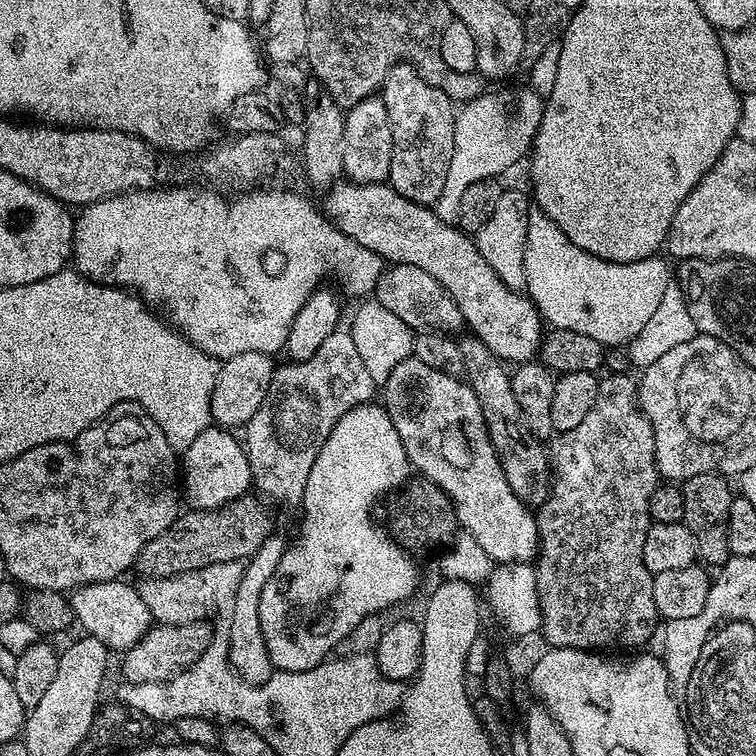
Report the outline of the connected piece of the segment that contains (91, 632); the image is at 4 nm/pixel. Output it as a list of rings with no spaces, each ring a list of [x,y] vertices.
[[[117,578],[106,582],[94,582],[84,584],[71,593],[72,614],[77,625],[84,627],[83,631],[89,636],[94,636],[108,645],[109,649],[127,650],[135,646],[142,637],[153,627],[152,612],[146,606],[146,602],[140,597],[139,587],[134,583],[127,584],[127,579]]]

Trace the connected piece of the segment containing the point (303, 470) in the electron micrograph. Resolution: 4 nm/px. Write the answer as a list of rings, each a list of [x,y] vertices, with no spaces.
[[[348,330],[330,334],[312,358],[285,363],[272,375],[268,396],[246,426],[246,447],[255,491],[280,504],[299,505],[310,466],[330,438],[330,430],[334,430],[338,418],[373,399],[374,385]]]

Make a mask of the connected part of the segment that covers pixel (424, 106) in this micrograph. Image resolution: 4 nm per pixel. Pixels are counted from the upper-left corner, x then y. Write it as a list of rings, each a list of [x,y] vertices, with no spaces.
[[[396,64],[382,85],[382,99],[392,131],[392,157],[387,183],[402,198],[425,206],[435,205],[442,194],[454,151],[456,112],[451,98],[441,88],[423,80],[413,64]]]

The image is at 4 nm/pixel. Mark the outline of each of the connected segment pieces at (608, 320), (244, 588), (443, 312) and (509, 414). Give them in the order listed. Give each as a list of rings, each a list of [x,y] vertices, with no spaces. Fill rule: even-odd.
[[[529,207],[524,288],[540,312],[543,323],[552,328],[586,334],[605,346],[627,345],[638,330],[642,330],[646,318],[658,310],[658,302],[662,302],[662,294],[668,289],[669,261],[660,259],[655,255],[625,264],[603,260],[582,250],[582,246],[574,246],[574,242],[554,226],[554,221],[541,208]]]
[[[279,534],[267,536],[258,546],[258,550],[253,556],[248,557],[244,564],[242,582],[238,582],[238,590],[232,596],[230,609],[232,613],[228,616],[228,657],[233,668],[240,673],[243,680],[249,680],[251,684],[262,683],[272,677],[273,667],[270,658],[270,650],[266,650],[266,638],[262,638],[262,626],[258,622],[258,602],[262,602],[262,590],[266,590],[266,582],[278,570],[278,562],[282,558],[286,547],[286,540]]]
[[[392,264],[385,267],[384,273],[378,278],[374,298],[382,302],[386,310],[398,314],[404,325],[413,330],[435,330],[441,334],[456,334],[465,327],[462,310],[458,310],[454,298],[450,298],[447,290],[434,278],[430,278],[426,270],[418,270],[418,266]]]
[[[464,334],[458,343],[462,350],[463,379],[474,390],[478,398],[478,406],[482,406],[482,416],[488,427],[490,442],[500,459],[506,482],[516,495],[529,506],[540,506],[550,496],[550,456],[545,445],[528,429],[522,406],[518,406],[518,398],[514,398],[512,377],[505,361],[499,360],[476,336]]]

